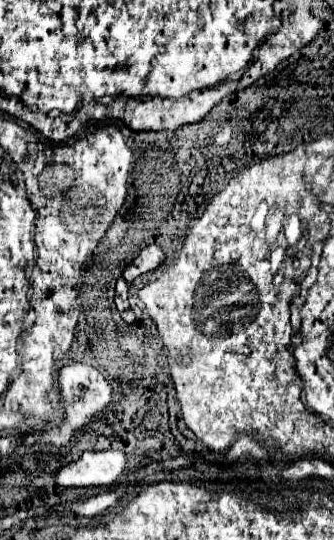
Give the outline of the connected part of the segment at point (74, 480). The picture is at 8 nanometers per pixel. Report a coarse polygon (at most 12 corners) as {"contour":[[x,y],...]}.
{"contour":[[121,450],[83,452],[61,486],[111,486],[129,468]]}

